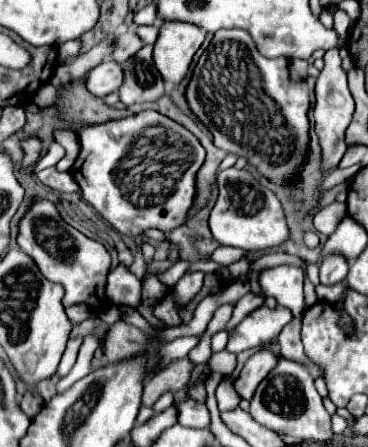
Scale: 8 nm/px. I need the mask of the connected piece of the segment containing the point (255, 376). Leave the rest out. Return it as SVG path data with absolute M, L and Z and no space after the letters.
M269 349L259 351L253 357L249 357L249 361L241 369L239 377L235 379L237 393L243 399L251 399L255 389L257 389L257 385L267 377L267 373L277 365L277 361L279 361L279 357L273 351L269 351Z

